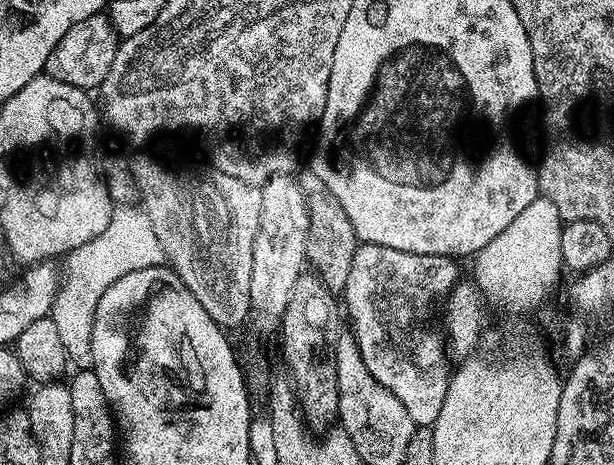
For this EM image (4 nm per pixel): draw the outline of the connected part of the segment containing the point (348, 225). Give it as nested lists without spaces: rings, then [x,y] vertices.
[[[304,170],[299,176],[297,188],[304,194],[308,212],[306,263],[328,290],[333,294],[341,294],[349,282],[349,270],[353,266],[353,254],[357,247],[353,222],[349,222],[349,214],[341,210],[341,202],[329,194],[320,173]]]

